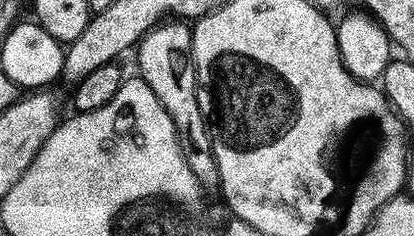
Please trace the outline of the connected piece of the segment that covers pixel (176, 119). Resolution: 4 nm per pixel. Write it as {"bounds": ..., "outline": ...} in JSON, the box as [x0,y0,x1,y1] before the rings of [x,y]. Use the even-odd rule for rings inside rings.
{"bounds":[136,21,220,189],"outline":[[[165,21],[147,32],[136,48],[137,63],[141,66],[139,77],[149,86],[151,93],[159,97],[159,105],[167,109],[167,117],[175,125],[178,137],[181,138],[182,148],[188,158],[191,169],[206,189],[220,188],[219,165],[213,156],[213,142],[207,121],[203,117],[203,109],[199,105],[199,89],[197,88],[197,66],[193,60],[193,27],[185,21]]]}

